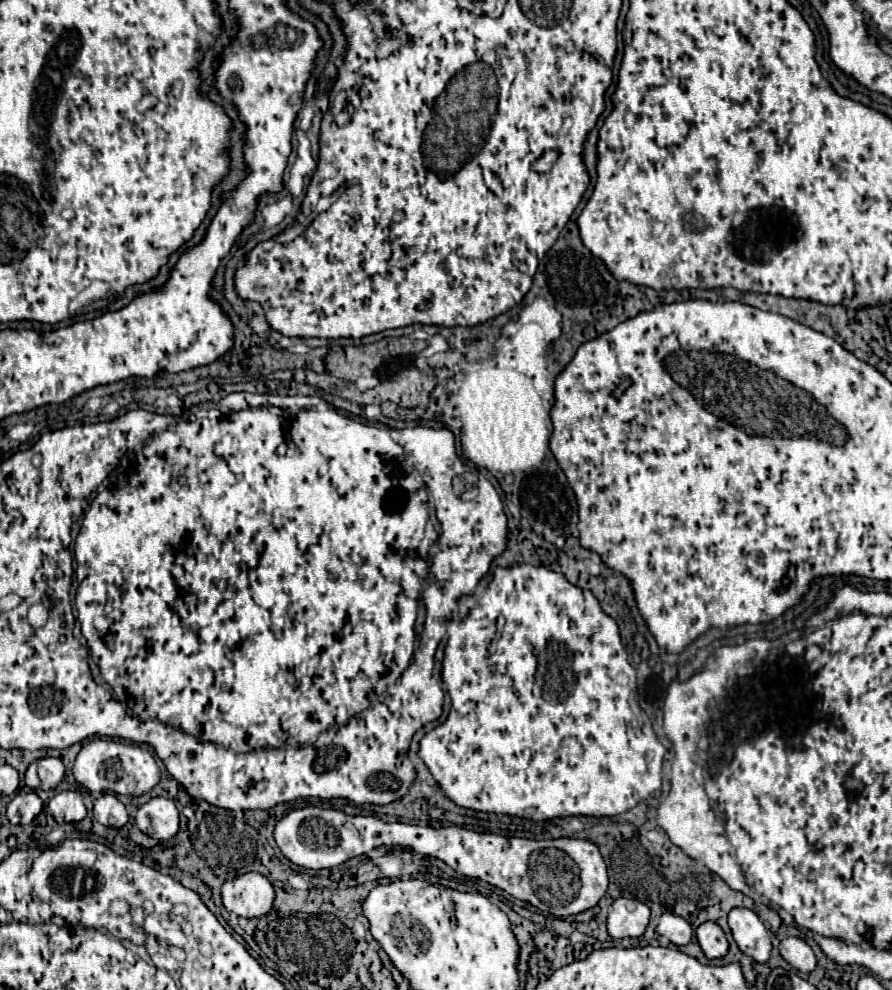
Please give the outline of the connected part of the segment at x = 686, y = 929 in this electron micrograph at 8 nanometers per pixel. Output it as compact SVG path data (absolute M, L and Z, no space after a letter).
M663 913L663 915L661 915L657 933L663 935L663 937L667 937L667 939L669 939L673 945L677 945L677 947L687 945L687 943L691 941L691 937L693 937L691 925L689 925L685 919L681 919L681 917L677 917L677 915L671 915L671 913Z

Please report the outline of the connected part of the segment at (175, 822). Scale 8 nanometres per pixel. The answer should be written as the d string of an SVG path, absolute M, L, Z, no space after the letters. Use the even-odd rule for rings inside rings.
M153 797L137 809L137 827L153 839L171 839L179 829L179 811L171 799Z

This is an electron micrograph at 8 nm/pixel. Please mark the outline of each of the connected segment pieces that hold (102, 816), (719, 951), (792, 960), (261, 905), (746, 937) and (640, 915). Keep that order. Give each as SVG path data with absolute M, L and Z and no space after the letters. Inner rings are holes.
M103 795L95 801L93 817L105 827L123 827L127 823L127 809L115 795Z
M703 923L697 927L695 931L697 939L699 939L699 945L705 953L707 959L723 959L729 951L729 943L725 939L725 933L723 929L717 925L717 923Z
M785 937L779 945L781 957L797 971L811 973L817 967L817 959L813 949L799 937Z
M245 873L235 879L227 879L221 885L221 897L229 913L239 917L263 917L271 911L275 891L267 877Z
M733 909L729 927L739 949L757 963L767 963L771 957L771 935L751 909Z
M615 899L607 919L607 929L613 939L641 937L649 925L651 911L637 899Z

